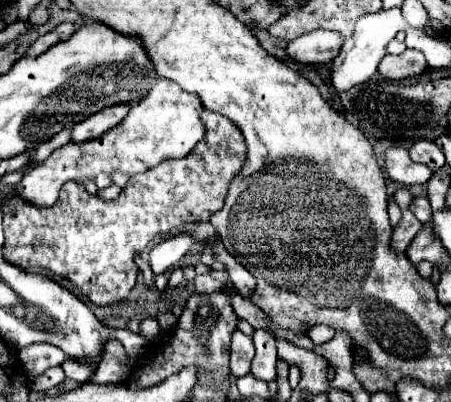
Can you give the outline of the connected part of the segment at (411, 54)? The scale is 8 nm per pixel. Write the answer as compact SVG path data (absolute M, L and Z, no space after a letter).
M405 50L399 56L387 54L379 64L379 72L385 80L403 80L403 78L423 74L427 70L427 66L429 64L427 64L427 60L423 60L421 52Z

